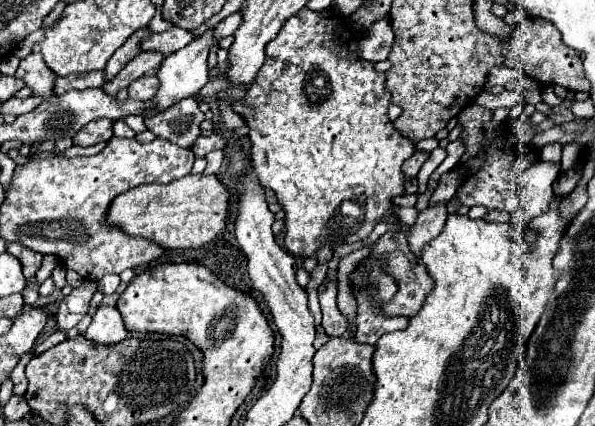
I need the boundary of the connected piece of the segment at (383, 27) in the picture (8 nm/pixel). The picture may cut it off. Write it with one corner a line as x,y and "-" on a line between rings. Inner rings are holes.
380,19
372,23
360,39
360,57
374,63
388,59
392,49
392,39
394,35
388,19

